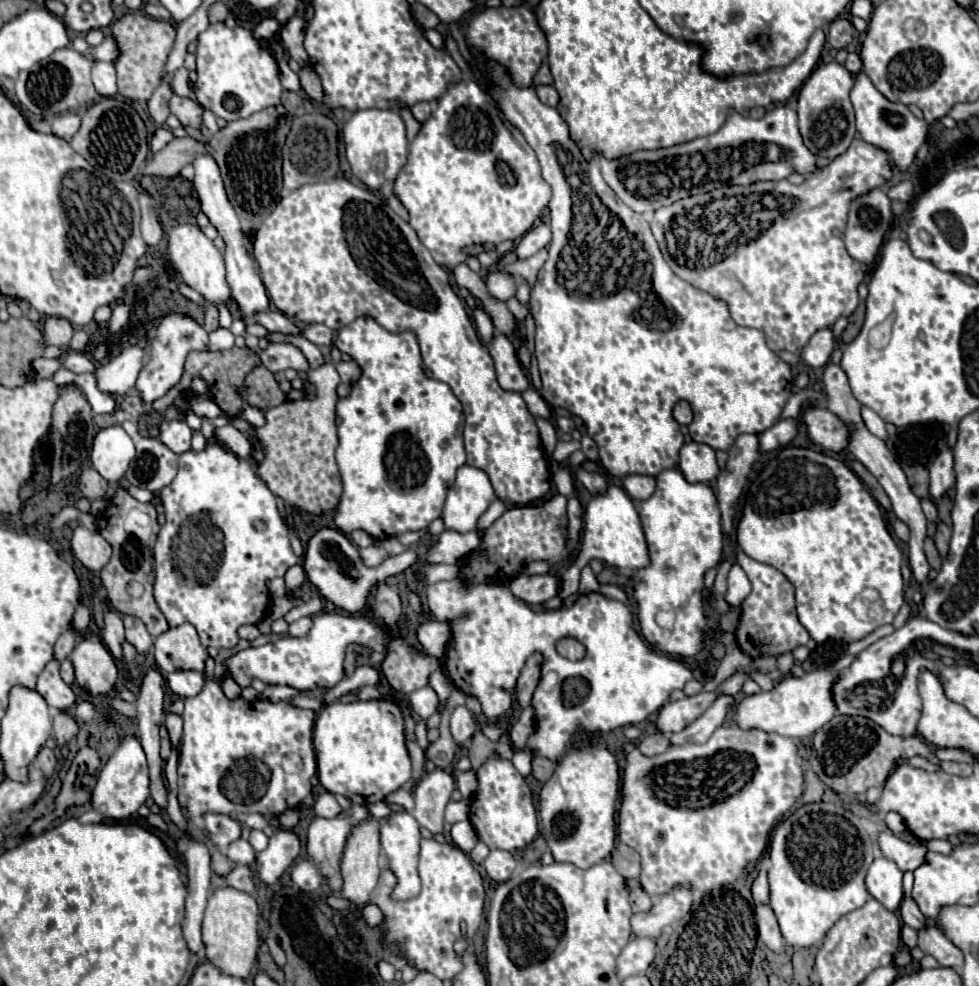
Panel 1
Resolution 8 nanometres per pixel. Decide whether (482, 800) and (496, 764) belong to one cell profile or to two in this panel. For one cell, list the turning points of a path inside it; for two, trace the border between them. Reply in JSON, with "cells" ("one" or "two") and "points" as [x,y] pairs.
{"cells":"one","points":[[486,780],[491,766]]}

